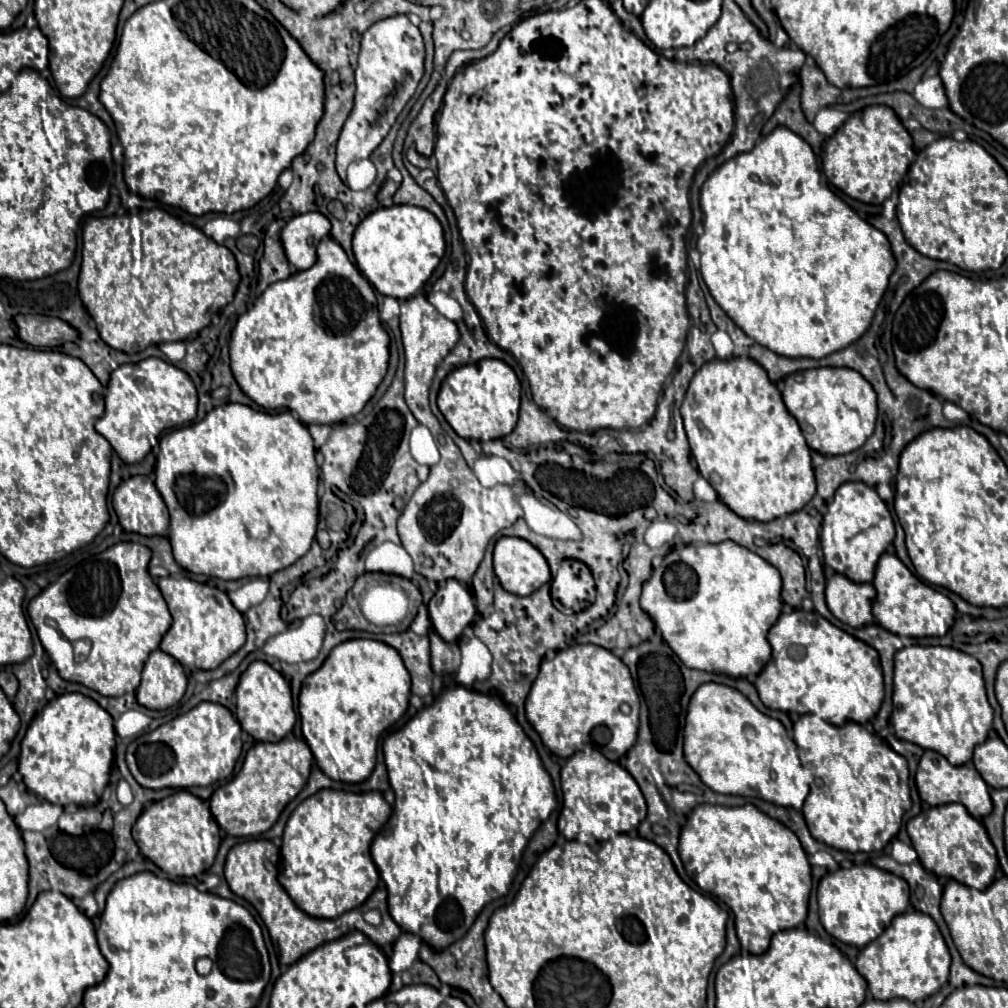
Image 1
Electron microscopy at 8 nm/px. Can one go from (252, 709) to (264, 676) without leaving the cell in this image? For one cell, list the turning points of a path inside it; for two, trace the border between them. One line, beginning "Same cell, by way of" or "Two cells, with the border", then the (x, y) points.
Same cell, by way of (262, 714), (267, 708)

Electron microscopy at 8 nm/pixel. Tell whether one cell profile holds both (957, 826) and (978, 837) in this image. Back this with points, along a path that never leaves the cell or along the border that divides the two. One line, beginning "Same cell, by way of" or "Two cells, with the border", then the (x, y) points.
Same cell, by way of (967, 834)

